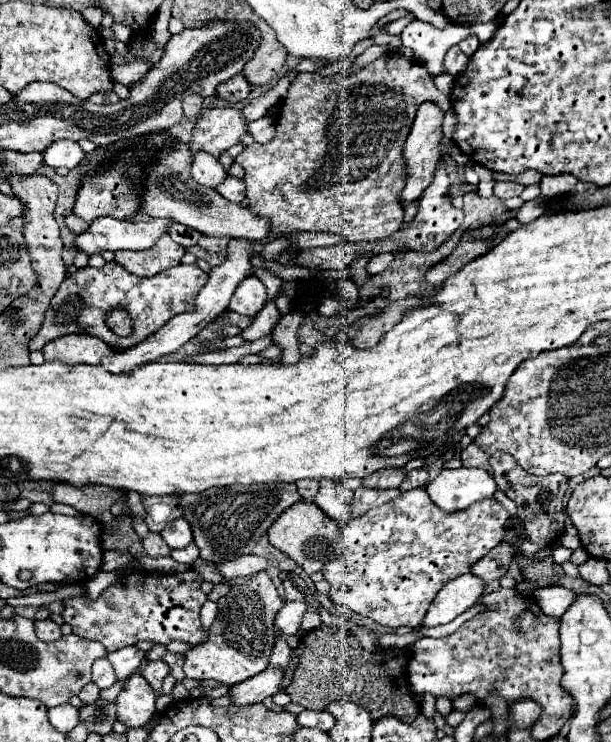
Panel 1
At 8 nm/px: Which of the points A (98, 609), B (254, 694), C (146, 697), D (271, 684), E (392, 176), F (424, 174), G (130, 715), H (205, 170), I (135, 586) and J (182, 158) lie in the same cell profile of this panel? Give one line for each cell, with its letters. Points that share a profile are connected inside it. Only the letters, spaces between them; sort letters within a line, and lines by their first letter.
A I
B D
C G
E
F
H
J

